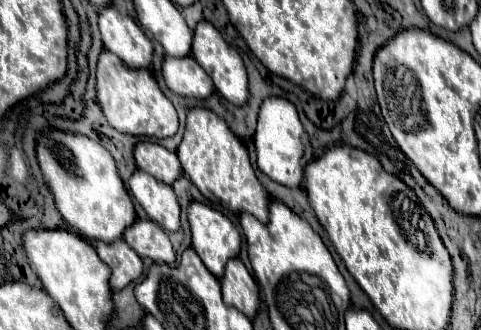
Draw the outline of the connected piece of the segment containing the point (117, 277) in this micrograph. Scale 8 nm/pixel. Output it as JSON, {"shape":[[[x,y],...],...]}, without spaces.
{"shape":[[[120,238],[112,244],[106,242],[94,242],[94,248],[98,256],[110,266],[112,276],[110,276],[110,288],[112,290],[122,290],[130,282],[142,276],[142,260],[140,256]]]}

